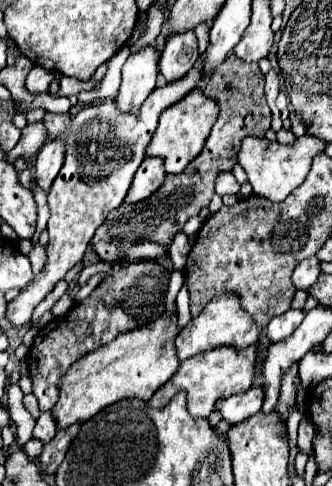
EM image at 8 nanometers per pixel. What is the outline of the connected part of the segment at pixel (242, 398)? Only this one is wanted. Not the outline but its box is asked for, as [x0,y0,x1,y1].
[215,385,263,423]

